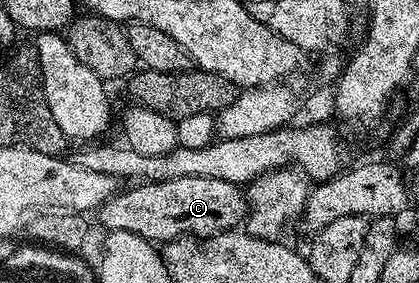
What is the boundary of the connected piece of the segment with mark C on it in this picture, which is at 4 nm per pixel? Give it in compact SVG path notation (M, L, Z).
M182 177L168 181L149 181L132 184L132 189L116 192L115 196L107 200L97 211L99 221L104 230L129 231L141 235L152 243L166 243L174 241L176 237L212 237L218 233L230 233L235 225L244 220L249 212L249 206L240 186L225 183L225 179L212 177Z

